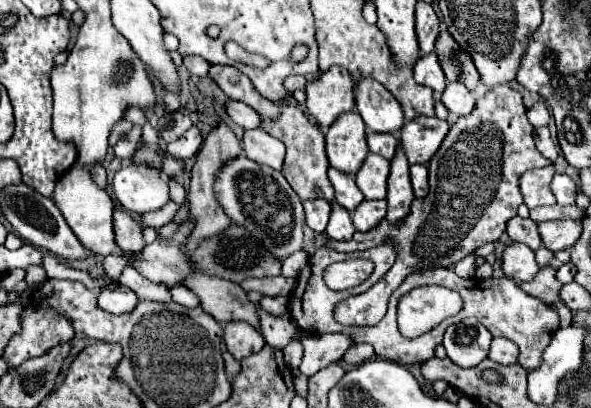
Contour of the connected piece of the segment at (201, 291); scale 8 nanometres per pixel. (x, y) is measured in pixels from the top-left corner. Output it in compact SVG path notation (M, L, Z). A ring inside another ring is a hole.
M189 276L189 284L185 286L201 298L201 308L217 322L243 320L261 332L257 306L239 284L229 284L227 280L217 280L213 276Z

